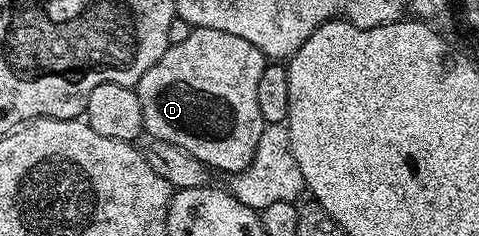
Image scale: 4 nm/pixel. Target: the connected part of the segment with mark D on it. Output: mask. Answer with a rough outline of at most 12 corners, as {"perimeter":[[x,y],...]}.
{"perimeter":[[195,27],[136,81],[144,134],[241,174],[264,54]]}

